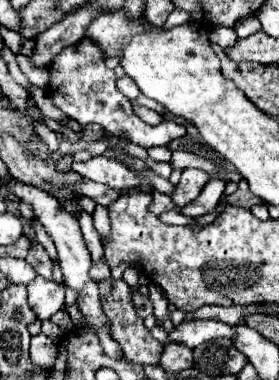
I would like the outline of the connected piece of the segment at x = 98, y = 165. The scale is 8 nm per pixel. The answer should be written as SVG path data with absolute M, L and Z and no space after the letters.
M96 156L96 158L90 158L88 162L74 162L72 170L78 172L80 176L106 184L114 190L134 188L138 186L138 180L140 180L140 176L134 176L134 172L128 170L126 164L106 156Z

